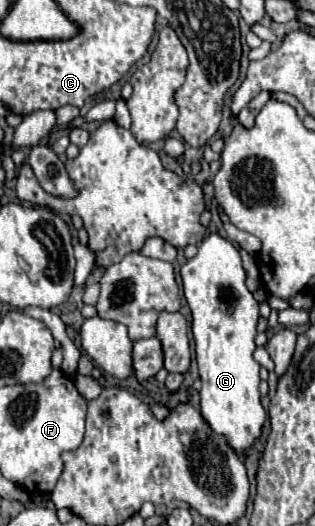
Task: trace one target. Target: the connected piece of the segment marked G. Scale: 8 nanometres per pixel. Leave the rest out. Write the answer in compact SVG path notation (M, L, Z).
M209 233L201 241L197 255L181 267L181 279L193 313L191 331L203 381L201 415L217 435L225 437L235 453L243 455L265 425L265 409L259 399L259 363L253 359L259 303L245 287L239 249L219 233Z

